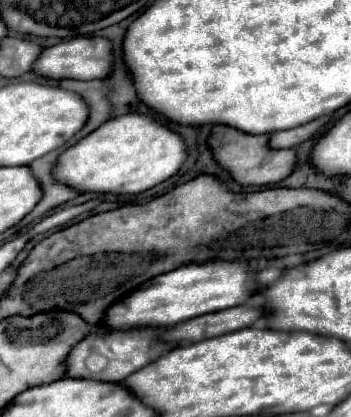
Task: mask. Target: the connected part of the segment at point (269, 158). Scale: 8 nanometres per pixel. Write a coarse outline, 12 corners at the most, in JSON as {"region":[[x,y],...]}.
{"region":[[215,125],[207,145],[233,181],[277,183],[293,171],[293,149],[269,135]]}

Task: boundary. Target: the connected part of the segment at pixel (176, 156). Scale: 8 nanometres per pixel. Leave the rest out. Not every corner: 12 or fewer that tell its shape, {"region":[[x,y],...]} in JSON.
{"region":[[121,115],[65,149],[57,183],[141,193],[185,161],[179,135]]}

